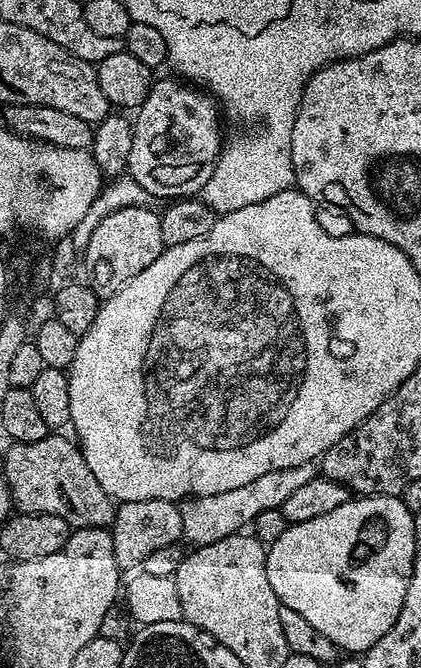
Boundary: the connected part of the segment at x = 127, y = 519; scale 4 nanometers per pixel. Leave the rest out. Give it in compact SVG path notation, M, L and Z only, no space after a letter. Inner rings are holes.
M49 434L38 442L21 440L7 445L9 448L4 456L2 475L20 512L54 514L65 520L72 530L108 528L110 525L114 558L122 570L139 569L144 560L154 554L154 550L176 544L183 537L179 503L170 500L126 500L117 507L106 490L102 490L98 478L90 474L90 466L86 466L79 443L60 435L64 434Z

